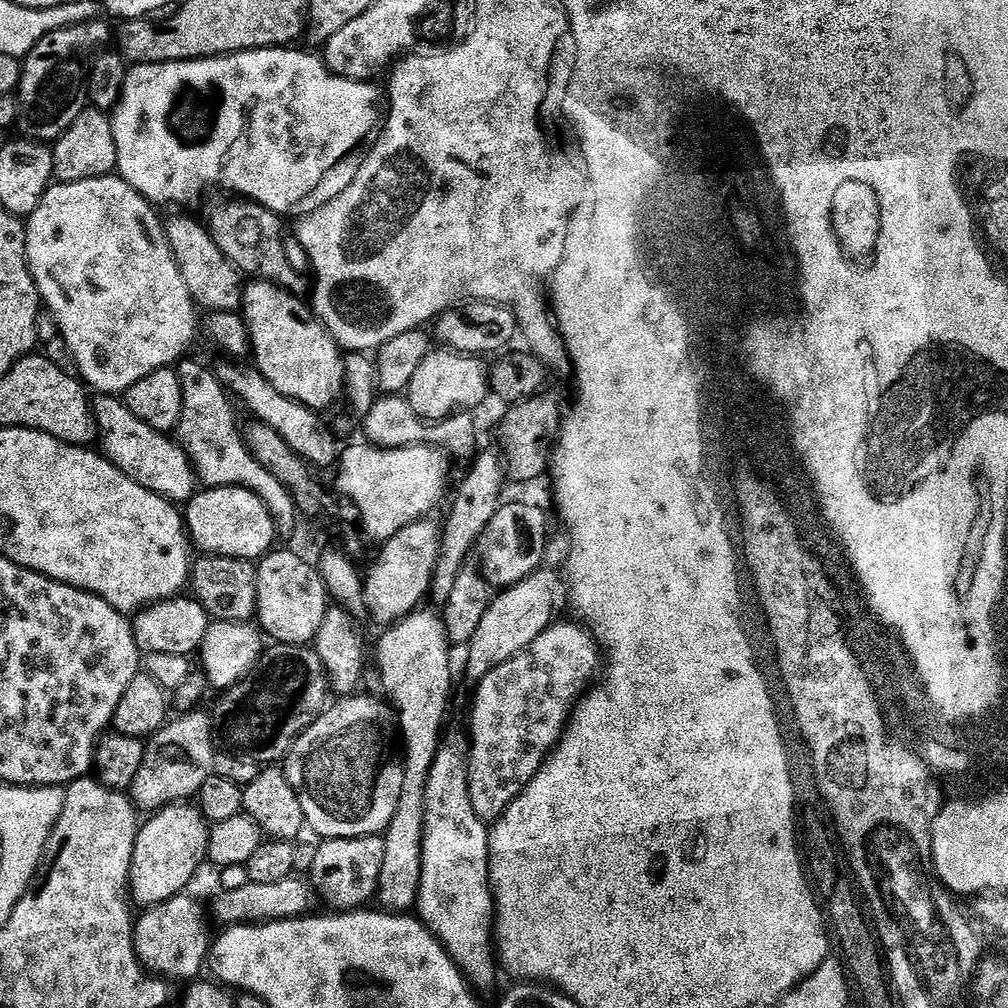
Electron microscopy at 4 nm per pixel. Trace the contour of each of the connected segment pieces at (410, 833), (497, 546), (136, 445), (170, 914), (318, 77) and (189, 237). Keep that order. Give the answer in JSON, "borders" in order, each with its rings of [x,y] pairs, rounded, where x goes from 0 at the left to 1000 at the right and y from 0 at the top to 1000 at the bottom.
{"borders":[[[[409,606],[392,619],[382,622],[373,639],[373,659],[377,662],[380,689],[395,707],[395,727],[401,733],[399,792],[391,812],[380,826],[381,846],[375,882],[376,900],[390,907],[404,906],[412,898],[417,882],[423,776],[427,760],[438,740],[437,725],[440,722],[440,709],[444,706],[444,693],[448,690],[444,626],[434,608],[432,611],[429,607],[419,606]]],[[[497,499],[490,514],[486,514],[486,522],[476,531],[474,548],[480,551],[478,566],[489,584],[499,585],[518,577],[526,569],[530,569],[541,559],[540,547],[544,544],[544,512],[532,500]]],[[[111,391],[94,394],[93,412],[98,436],[103,436],[102,451],[106,452],[121,470],[125,470],[125,474],[137,478],[137,482],[165,496],[186,498],[190,495],[196,484],[194,465],[190,463],[188,453],[168,430],[153,427],[145,423],[145,419],[133,415],[133,411],[129,411],[129,407],[123,402],[122,396]]],[[[180,887],[160,897],[152,897],[138,906],[131,930],[135,936],[135,949],[148,965],[168,973],[190,974],[199,967],[202,955],[208,952],[208,928],[202,914],[202,901],[188,887]]],[[[290,46],[280,48],[257,48],[251,52],[232,52],[228,56],[211,56],[209,60],[182,60],[172,63],[137,63],[128,66],[127,76],[119,94],[119,100],[110,112],[113,129],[113,145],[117,145],[115,171],[138,194],[148,202],[194,202],[201,190],[209,187],[219,187],[222,190],[231,190],[231,195],[258,202],[261,206],[275,212],[290,210],[317,182],[325,175],[365,134],[378,126],[379,91],[372,82],[363,79],[348,79],[333,75],[325,68],[316,55],[309,56],[306,52],[293,52]]],[[[183,216],[166,219],[165,222],[167,243],[181,272],[181,280],[185,280],[185,288],[188,288],[188,296],[195,307],[202,309],[203,306],[206,312],[233,310],[242,301],[243,279],[237,268],[220,252],[220,248],[216,248],[209,229],[199,219],[198,222]]]]}

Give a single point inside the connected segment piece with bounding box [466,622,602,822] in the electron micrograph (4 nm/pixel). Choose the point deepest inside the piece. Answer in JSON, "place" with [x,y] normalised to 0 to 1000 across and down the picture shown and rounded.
{"place":[517,704]}

